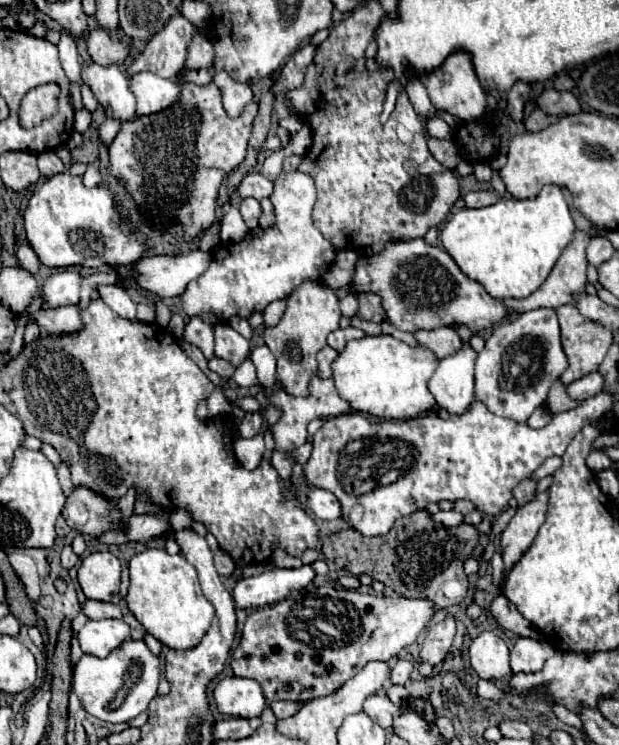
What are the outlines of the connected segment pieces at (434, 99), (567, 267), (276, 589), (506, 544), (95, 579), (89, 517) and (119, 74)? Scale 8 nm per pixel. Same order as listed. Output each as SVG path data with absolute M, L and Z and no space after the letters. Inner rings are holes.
M455 51L451 53L437 69L433 69L427 77L427 93L429 99L433 103L433 107L439 111L449 111L459 123L467 123L473 119L479 119L485 113L487 107L487 93L481 87L475 69L473 69L473 61L471 61L471 53L467 51Z
M577 231L575 233L575 239L573 243L563 251L563 255L559 257L559 261L555 263L553 271L549 273L549 277L545 279L545 283L529 297L525 299L499 299L505 309L509 313L525 313L525 311L531 311L531 309L541 309L541 307L551 307L551 309L557 309L565 303L575 303L575 297L577 295L585 295L585 285L587 285L587 259L585 259L585 247L589 243L589 235L583 233L583 231Z
M301 565L297 569L275 567L261 575L239 579L233 589L233 599L239 609L271 605L283 601L293 591L307 587L313 579L315 579L315 569L311 565Z
M547 491L537 493L531 503L517 509L515 517L511 519L507 529L501 533L501 555L505 561L505 573L531 547L539 531L539 525L545 521L547 501L549 501Z
M103 551L83 557L77 579L85 597L105 603L119 603L121 561L113 553Z
M85 487L73 489L71 497L65 503L63 517L69 527L91 537L97 537L107 529L119 529L117 505Z
M97 63L85 65L81 69L83 81L91 87L95 99L107 109L109 119L119 119L121 123L135 121L135 95L129 89L129 77L125 75L125 65L101 67Z

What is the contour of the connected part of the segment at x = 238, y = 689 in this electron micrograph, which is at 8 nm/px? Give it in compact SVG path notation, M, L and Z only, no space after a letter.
M225 677L215 687L215 703L221 713L237 717L259 717L269 707L261 685L255 679Z

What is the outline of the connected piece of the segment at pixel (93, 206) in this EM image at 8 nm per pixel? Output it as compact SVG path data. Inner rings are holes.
M57 173L47 179L31 195L23 219L29 245L47 267L126 266L147 253L145 237L129 229L119 215L113 191L107 185L85 187L79 175Z

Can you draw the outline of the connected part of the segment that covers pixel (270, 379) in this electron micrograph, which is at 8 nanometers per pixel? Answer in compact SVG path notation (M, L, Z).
M259 345L251 351L251 361L257 369L257 379L261 383L261 389L273 389L277 385L277 377L275 377L275 357L269 351L267 345Z

